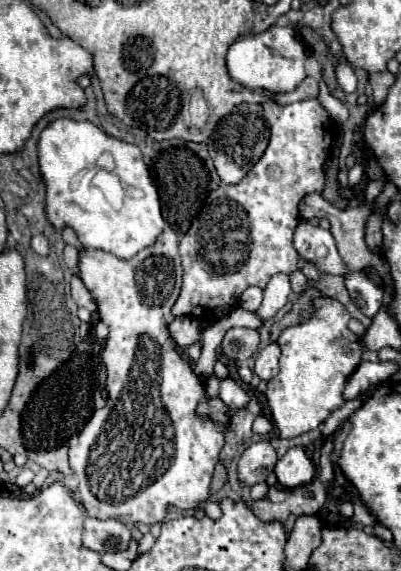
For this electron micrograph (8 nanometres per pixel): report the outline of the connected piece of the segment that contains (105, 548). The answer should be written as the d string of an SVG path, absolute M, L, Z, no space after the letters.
M85 517L85 529L83 529L83 543L85 547L97 551L97 553L117 553L125 551L131 541L131 533L127 525L115 519L99 521L93 517Z

